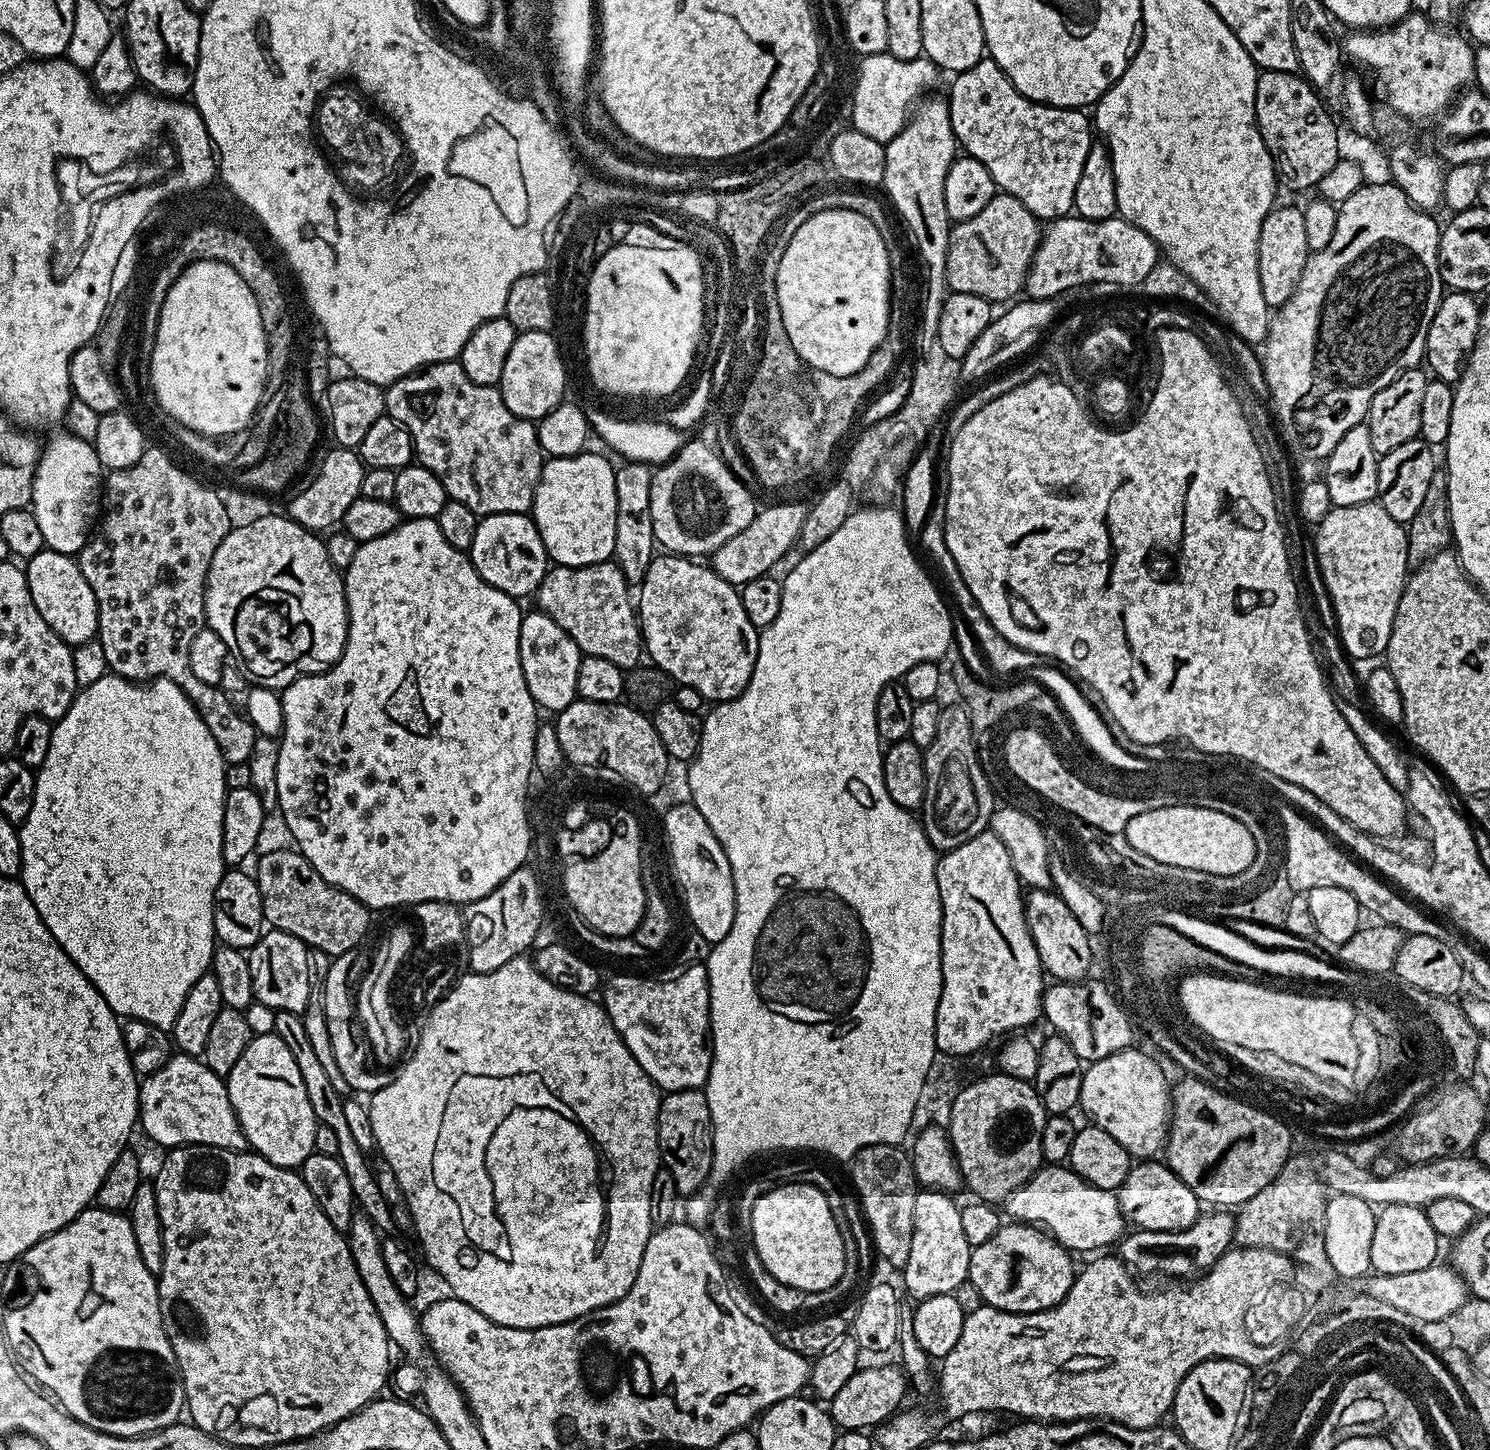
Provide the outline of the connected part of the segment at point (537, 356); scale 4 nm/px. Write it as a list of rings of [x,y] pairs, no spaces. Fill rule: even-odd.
[[[552,332],[519,333],[510,350],[510,358],[506,358],[506,370],[502,370],[498,387],[506,406],[523,420],[538,422],[565,399],[568,372],[554,337]]]

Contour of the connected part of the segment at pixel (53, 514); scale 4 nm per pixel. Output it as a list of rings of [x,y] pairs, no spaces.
[[[61,430],[49,444],[46,444],[40,454],[40,467],[34,474],[30,505],[30,511],[34,514],[34,518],[38,518],[38,527],[42,529],[45,549],[61,552],[70,557],[75,557],[83,550],[94,531],[94,521],[102,512],[101,484],[102,465],[95,447],[91,443],[72,435],[67,430]]]

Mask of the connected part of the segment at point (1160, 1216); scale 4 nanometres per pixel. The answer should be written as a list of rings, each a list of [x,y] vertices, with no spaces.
[[[1136,1162],[1131,1170],[1126,1174],[1122,1186],[1118,1189],[1118,1199],[1120,1208],[1124,1212],[1124,1219],[1129,1225],[1145,1232],[1180,1232],[1184,1228],[1189,1228],[1202,1214],[1202,1203],[1195,1196],[1190,1186],[1182,1181],[1168,1168],[1164,1162]]]

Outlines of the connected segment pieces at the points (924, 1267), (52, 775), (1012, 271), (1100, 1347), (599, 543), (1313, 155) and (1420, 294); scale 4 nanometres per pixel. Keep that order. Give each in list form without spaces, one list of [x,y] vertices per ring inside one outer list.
[[[920,1190],[912,1197],[912,1237],[908,1239],[903,1260],[905,1259],[904,1284],[913,1296],[913,1301],[919,1302],[931,1296],[947,1296],[968,1278],[973,1248],[966,1242],[966,1234],[962,1231],[961,1205],[952,1200],[955,1199],[949,1193],[935,1190]]]
[[[111,674],[103,676],[98,682],[80,688],[72,697],[70,710],[55,721],[46,762],[42,762],[36,772],[34,806],[30,806],[30,814],[18,828],[21,867],[18,879],[58,946],[62,946],[78,970],[82,970],[84,977],[98,989],[102,998],[106,998],[117,1017],[171,1029],[182,1010],[182,1002],[186,1002],[186,994],[190,994],[190,986],[209,971],[212,954],[218,947],[214,930],[214,890],[218,890],[218,882],[226,871],[221,844],[226,791],[224,768],[226,761],[218,750],[218,742],[214,742],[214,734],[210,734],[206,722],[202,722],[184,691],[169,680],[137,682]]]
[[[1003,194],[990,198],[974,218],[951,225],[946,254],[949,289],[962,294],[978,294],[980,298],[993,302],[1015,301],[1028,283],[1028,271],[1036,247],[1040,245],[1041,231],[1041,221],[1033,212],[1026,210],[1018,198]]]
[[[1104,1254],[1101,1260],[1092,1260],[1089,1262],[1085,1268],[1081,1267],[1079,1271],[1076,1273],[1076,1281],[1070,1286],[1070,1290],[1066,1294],[1066,1298],[1062,1298],[1062,1302],[1058,1302],[1055,1304],[1052,1309],[1046,1312],[1003,1312],[1002,1310],[998,1310],[997,1308],[983,1307],[978,1310],[974,1310],[974,1314],[970,1314],[969,1316],[965,1316],[964,1325],[962,1326],[962,1334],[958,1338],[958,1342],[954,1345],[954,1350],[950,1354],[946,1354],[942,1358],[942,1363],[940,1370],[938,1368],[938,1392],[940,1388],[940,1400],[944,1403],[944,1412],[949,1416],[950,1419],[956,1420],[959,1416],[968,1416],[972,1411],[976,1412],[1013,1412],[1016,1415],[1016,1418],[1027,1418],[1032,1422],[1063,1422],[1065,1420],[1113,1420],[1114,1422],[1118,1422],[1119,1424],[1125,1424],[1126,1426],[1130,1426],[1131,1428],[1155,1428],[1157,1425],[1161,1423],[1160,1420],[1163,1416],[1167,1417],[1169,1415],[1170,1409],[1172,1407],[1172,1403],[1174,1402],[1174,1398],[1176,1397],[1176,1391],[1178,1390],[1178,1386],[1182,1382],[1182,1378],[1186,1378],[1186,1374],[1190,1374],[1190,1370],[1194,1370],[1194,1366],[1198,1366],[1202,1362],[1206,1362],[1207,1360],[1218,1360],[1218,1354],[1214,1354],[1214,1352],[1228,1352],[1228,1350],[1224,1350],[1222,1346],[1218,1346],[1220,1342],[1216,1340],[1216,1330],[1214,1330],[1214,1326],[1212,1328],[1208,1328],[1208,1326],[1204,1326],[1204,1324],[1208,1324],[1208,1320],[1204,1320],[1204,1308],[1198,1304],[1198,1302],[1194,1302],[1192,1300],[1192,1296],[1188,1294],[1188,1291],[1184,1289],[1184,1294],[1174,1294],[1174,1286],[1168,1286],[1163,1289],[1163,1292],[1140,1292],[1140,1288],[1138,1285],[1132,1281],[1133,1273],[1130,1271],[1129,1265],[1125,1264],[1123,1260],[1117,1258],[1115,1255],[1108,1256],[1112,1254]]]
[[[585,450],[578,456],[545,459],[530,515],[548,552],[549,561],[566,568],[581,568],[612,560],[614,556],[614,474],[616,468],[604,456]]]
[[[1261,71],[1256,78],[1256,125],[1262,134],[1262,142],[1272,156],[1276,175],[1292,188],[1315,189],[1330,170],[1334,170],[1337,160],[1341,159],[1340,136],[1330,113],[1324,109],[1321,93],[1308,83],[1304,76],[1294,72]]]
[[[1365,182],[1358,190],[1354,190],[1354,194],[1350,194],[1350,198],[1346,198],[1339,205],[1338,226],[1334,230],[1334,238],[1330,238],[1326,250],[1318,250],[1309,255],[1306,270],[1302,270],[1302,278],[1294,294],[1281,308],[1275,309],[1268,325],[1268,338],[1262,351],[1264,351],[1264,380],[1272,391],[1270,404],[1278,421],[1283,443],[1293,453],[1301,452],[1312,460],[1323,461],[1332,453],[1334,446],[1342,442],[1345,434],[1354,430],[1354,426],[1367,421],[1370,402],[1374,402],[1374,394],[1378,394],[1378,390],[1386,390],[1386,386],[1390,386],[1390,382],[1394,382],[1394,378],[1398,378],[1406,370],[1421,367],[1426,356],[1426,338],[1430,334],[1430,322],[1434,322],[1434,314],[1438,314],[1438,306],[1446,295],[1444,279],[1440,276],[1441,225],[1439,223],[1436,225],[1436,220],[1432,217],[1435,215],[1416,207],[1395,182],[1387,183]]]

